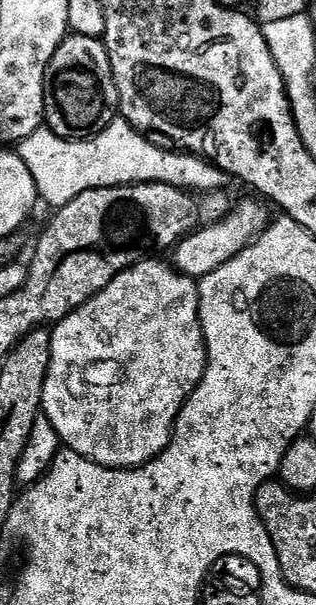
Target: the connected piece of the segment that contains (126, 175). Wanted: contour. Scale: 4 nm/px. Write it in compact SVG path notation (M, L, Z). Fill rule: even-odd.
M122 116L116 117L114 122L110 122L106 128L97 135L96 138L88 138L85 142L70 142L64 138L59 138L51 130L46 128L41 128L37 132L33 132L33 136L29 136L24 142L18 143L17 152L21 156L21 160L25 160L25 168L29 168L29 176L33 176L35 181L35 189L37 191L38 197L43 198L48 202L52 208L58 208L69 204L77 196L81 196L81 192L89 192L90 190L100 190L101 188L109 188L110 186L133 186L136 184L142 184L144 182L163 182L166 186L177 186L188 192L219 192L224 189L223 185L229 182L228 175L224 174L222 170L219 169L218 165L214 162L208 162L194 154L189 154L186 152L176 152L171 148L164 148L161 146L154 146L150 140L147 139L143 134L138 134L135 129Z

